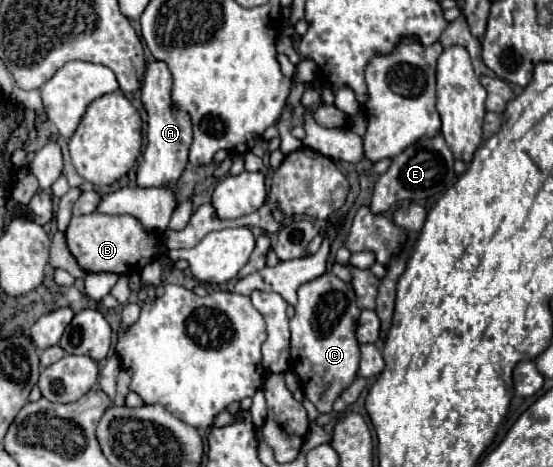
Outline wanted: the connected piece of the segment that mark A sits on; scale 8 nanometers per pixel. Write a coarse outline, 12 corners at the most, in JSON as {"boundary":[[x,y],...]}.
{"boundary":[[145,71],[147,149],[139,187],[175,187],[193,139],[171,73]]}

